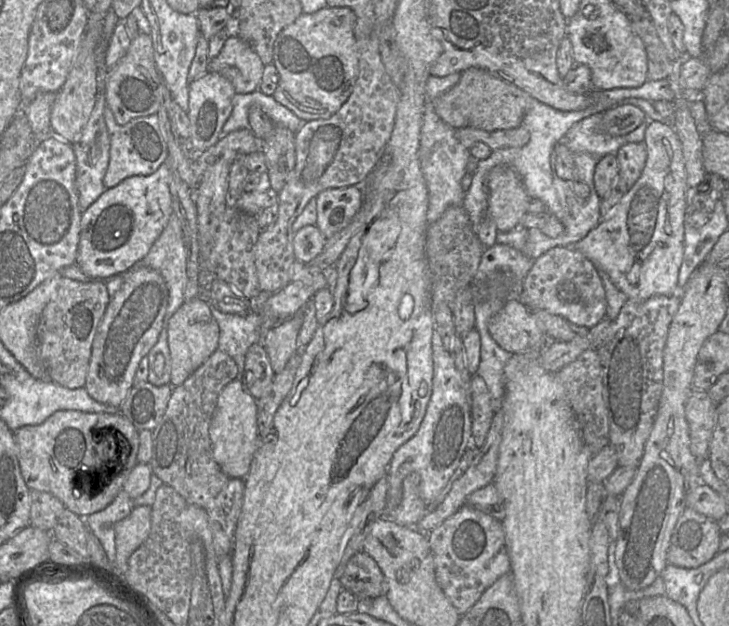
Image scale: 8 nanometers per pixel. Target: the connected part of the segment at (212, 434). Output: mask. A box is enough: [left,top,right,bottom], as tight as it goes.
[209,380,259,479]

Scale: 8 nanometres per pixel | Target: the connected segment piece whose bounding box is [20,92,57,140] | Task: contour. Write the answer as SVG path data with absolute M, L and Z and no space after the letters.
M44 92L38 94L33 101L22 106L22 110L31 125L33 133L39 140L53 135L50 127L50 115L56 92Z

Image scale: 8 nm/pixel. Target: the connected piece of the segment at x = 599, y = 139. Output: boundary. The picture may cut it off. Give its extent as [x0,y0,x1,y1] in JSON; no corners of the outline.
[560,113,653,158]

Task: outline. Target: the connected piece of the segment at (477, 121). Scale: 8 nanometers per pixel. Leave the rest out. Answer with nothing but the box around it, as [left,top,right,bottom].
[433,67,535,131]

